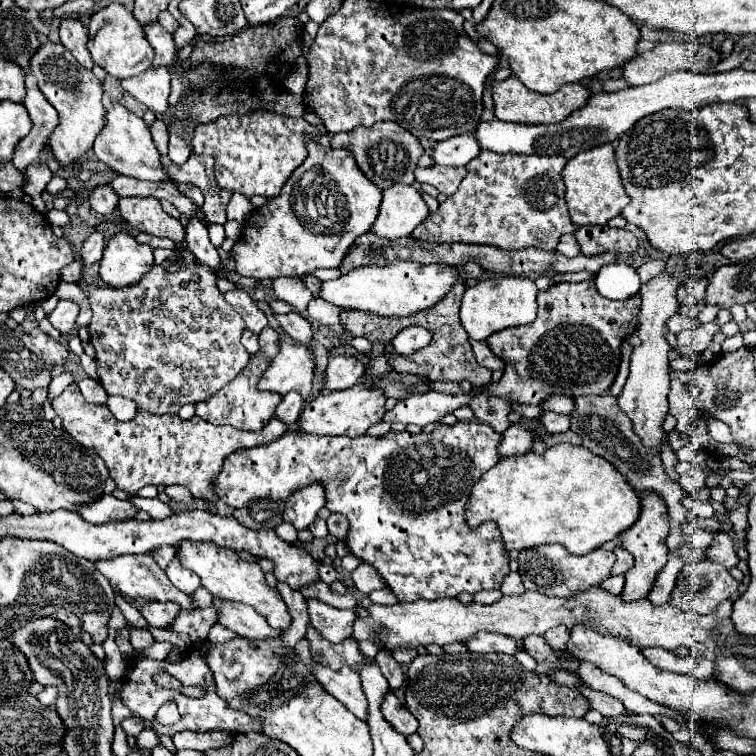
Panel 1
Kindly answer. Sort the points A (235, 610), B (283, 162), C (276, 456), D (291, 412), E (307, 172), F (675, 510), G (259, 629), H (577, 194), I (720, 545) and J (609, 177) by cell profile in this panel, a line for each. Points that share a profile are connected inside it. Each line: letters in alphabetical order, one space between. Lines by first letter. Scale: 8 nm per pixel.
A G
B
C
D
E
F
H J
I

